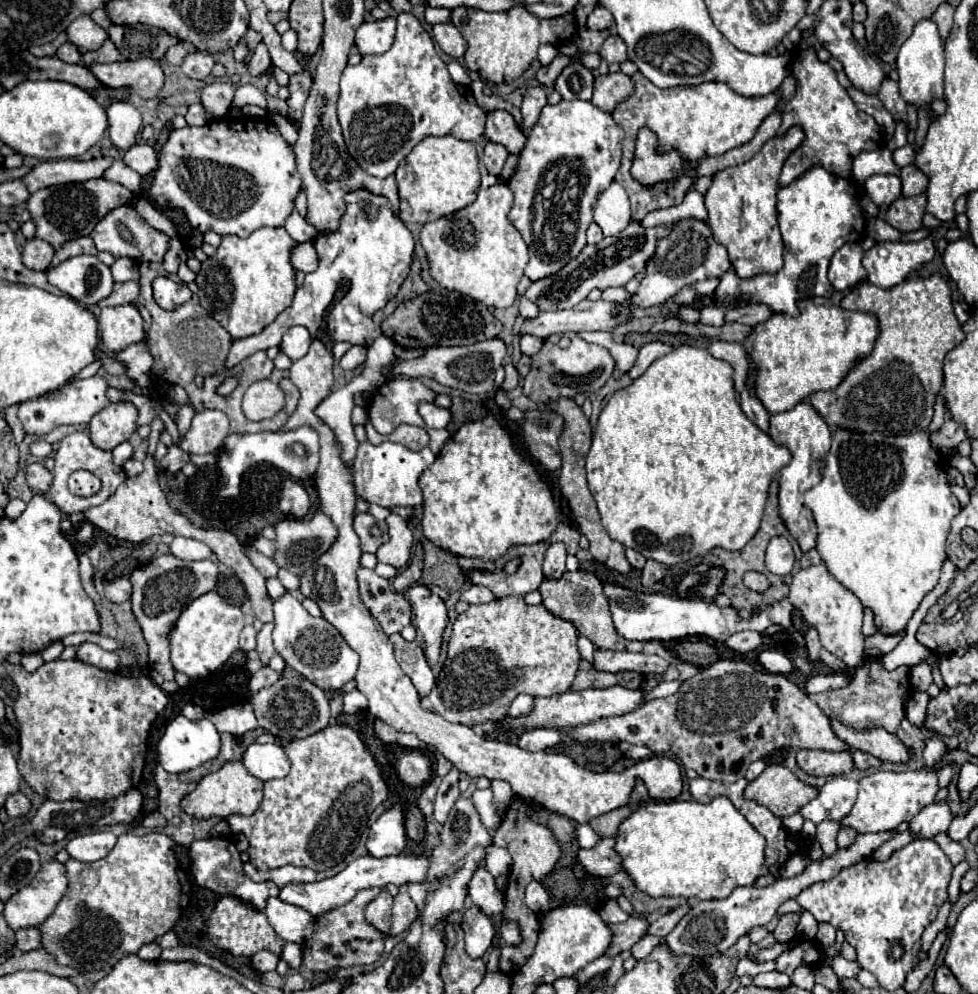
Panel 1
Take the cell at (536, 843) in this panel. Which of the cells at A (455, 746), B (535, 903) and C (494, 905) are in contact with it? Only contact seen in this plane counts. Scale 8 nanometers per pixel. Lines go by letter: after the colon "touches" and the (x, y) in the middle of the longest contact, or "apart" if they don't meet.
A: touches (523, 798)
B: touches (524, 897)
C: touches (504, 907)

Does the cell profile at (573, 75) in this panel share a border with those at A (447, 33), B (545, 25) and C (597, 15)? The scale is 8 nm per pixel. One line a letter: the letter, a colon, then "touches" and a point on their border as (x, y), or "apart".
A: apart
B: apart
C: apart

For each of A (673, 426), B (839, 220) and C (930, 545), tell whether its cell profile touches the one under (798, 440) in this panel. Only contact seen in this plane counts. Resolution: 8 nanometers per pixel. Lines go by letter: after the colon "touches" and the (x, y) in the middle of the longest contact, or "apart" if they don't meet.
A: touches (785, 446)
B: apart
C: touches (821, 469)

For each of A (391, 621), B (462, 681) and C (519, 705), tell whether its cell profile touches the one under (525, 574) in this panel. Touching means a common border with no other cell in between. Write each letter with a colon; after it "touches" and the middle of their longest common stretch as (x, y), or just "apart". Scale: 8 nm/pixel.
A: apart
B: touches (509, 595)
C: apart

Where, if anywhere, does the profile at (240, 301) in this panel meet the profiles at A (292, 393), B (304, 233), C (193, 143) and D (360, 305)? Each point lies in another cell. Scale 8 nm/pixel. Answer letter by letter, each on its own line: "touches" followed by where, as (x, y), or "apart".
A: apart
B: touches (290, 236)
C: touches (252, 232)
D: touches (271, 321)

